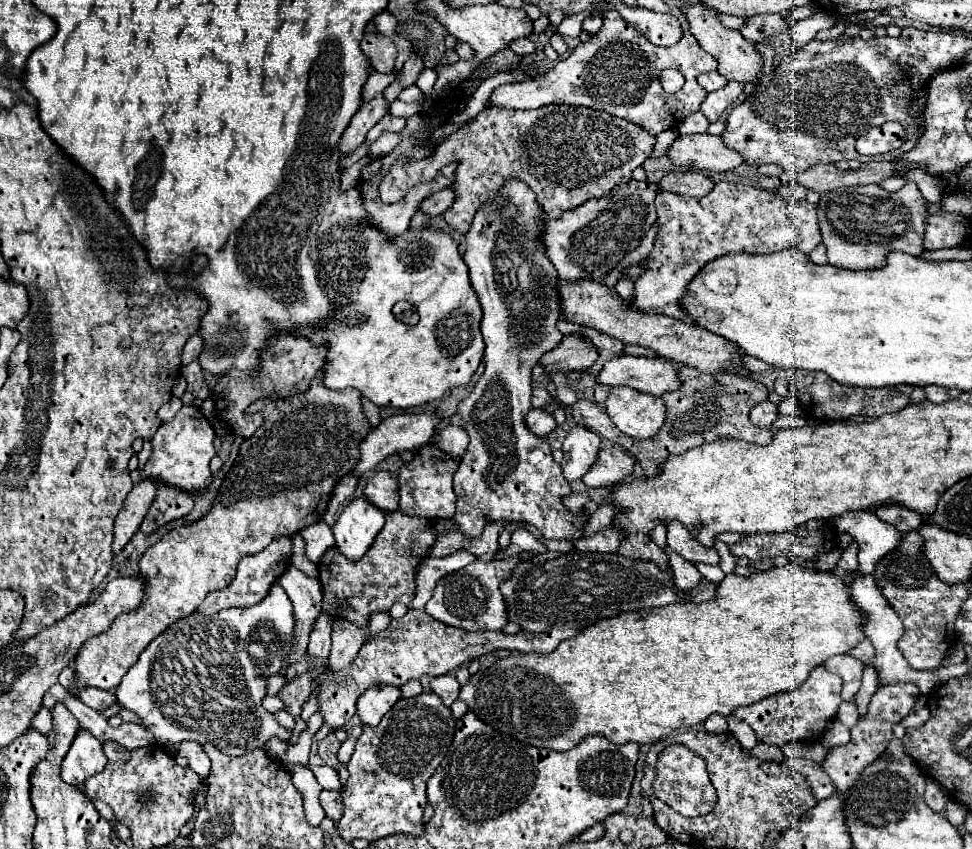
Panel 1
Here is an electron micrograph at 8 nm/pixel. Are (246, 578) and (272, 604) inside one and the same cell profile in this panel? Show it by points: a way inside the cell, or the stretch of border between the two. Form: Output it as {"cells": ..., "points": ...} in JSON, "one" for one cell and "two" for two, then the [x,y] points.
{"cells":"two","points":[[197,610],[203,615],[213,616],[226,608],[252,607],[263,601],[269,594],[271,587],[278,582]]}

